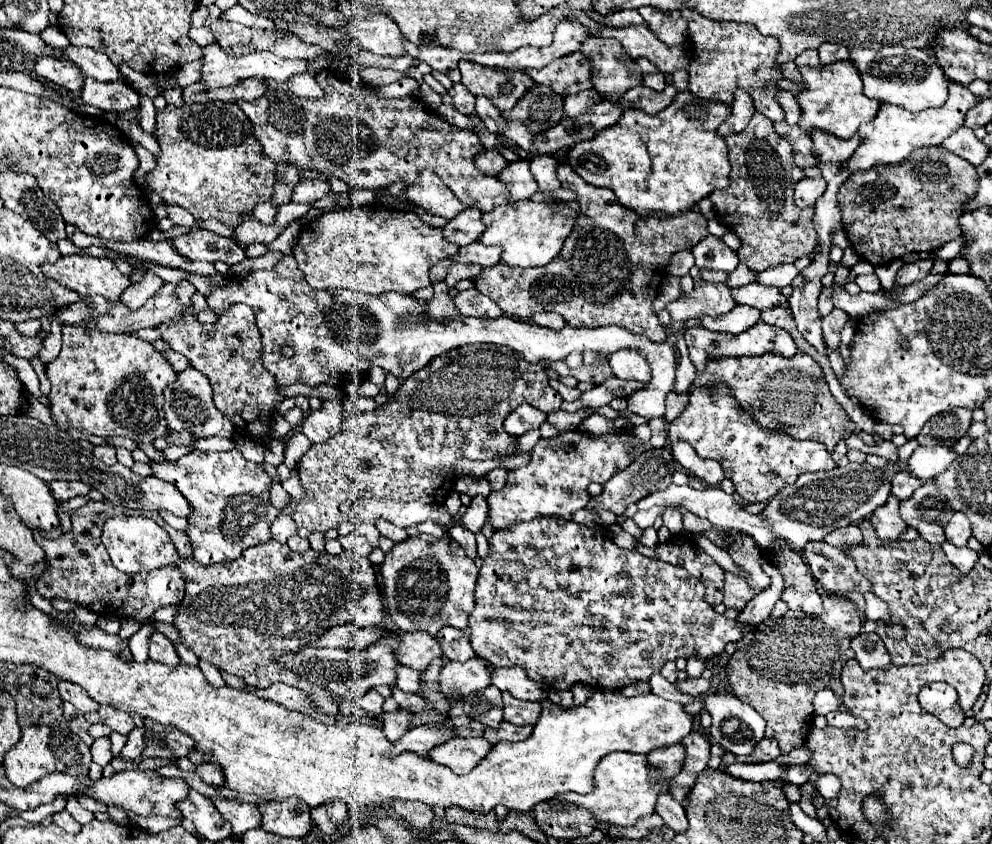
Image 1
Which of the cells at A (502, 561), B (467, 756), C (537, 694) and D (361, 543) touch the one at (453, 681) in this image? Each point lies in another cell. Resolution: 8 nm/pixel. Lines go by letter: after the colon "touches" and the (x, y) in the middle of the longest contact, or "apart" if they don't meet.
A: touches (486, 659)
B: apart
C: touches (491, 675)
D: apart

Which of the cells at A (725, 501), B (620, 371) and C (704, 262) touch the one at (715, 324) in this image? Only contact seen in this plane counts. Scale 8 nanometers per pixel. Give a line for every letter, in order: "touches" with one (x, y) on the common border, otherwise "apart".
A: apart
B: apart
C: apart

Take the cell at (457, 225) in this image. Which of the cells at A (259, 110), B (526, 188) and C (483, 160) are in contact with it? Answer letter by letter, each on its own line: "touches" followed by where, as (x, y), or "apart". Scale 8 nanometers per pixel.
A: touches (475, 207)
B: apart
C: apart

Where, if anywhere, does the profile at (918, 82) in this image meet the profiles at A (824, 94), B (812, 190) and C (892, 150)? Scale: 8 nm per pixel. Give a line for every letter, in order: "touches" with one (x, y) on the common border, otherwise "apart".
A: touches (863, 84)
B: apart
C: touches (921, 109)

